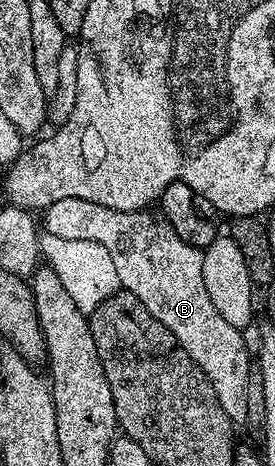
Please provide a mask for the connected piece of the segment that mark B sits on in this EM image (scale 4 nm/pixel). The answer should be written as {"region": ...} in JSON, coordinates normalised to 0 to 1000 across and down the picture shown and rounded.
{"region":[[[222,425],[215,433],[156,448],[153,489],[160,498],[196,502],[211,511],[284,511],[324,515],[356,528],[385,528],[385,539],[429,579],[440,620],[487,631],[487,639],[502,639],[502,648],[516,648],[516,657],[531,657],[531,665],[545,665],[545,674],[560,674],[560,682],[575,682],[575,691],[589,691],[589,700],[604,700],[604,708],[633,717],[662,751],[691,760],[691,768],[735,794],[735,803],[749,803],[764,828],[778,828],[778,845],[793,845],[793,871],[822,880],[822,897],[836,897],[858,914],[891,908],[898,805],[920,775],[902,768],[891,715],[836,700],[836,691],[822,691],[822,682],[807,682],[807,674],[778,665],[778,648],[764,648],[764,631],[749,631],[749,605],[735,597],[742,545],[731,534],[647,511],[647,502],[578,453],[418,455],[400,451],[400,442],[313,433],[313,425]]]}

